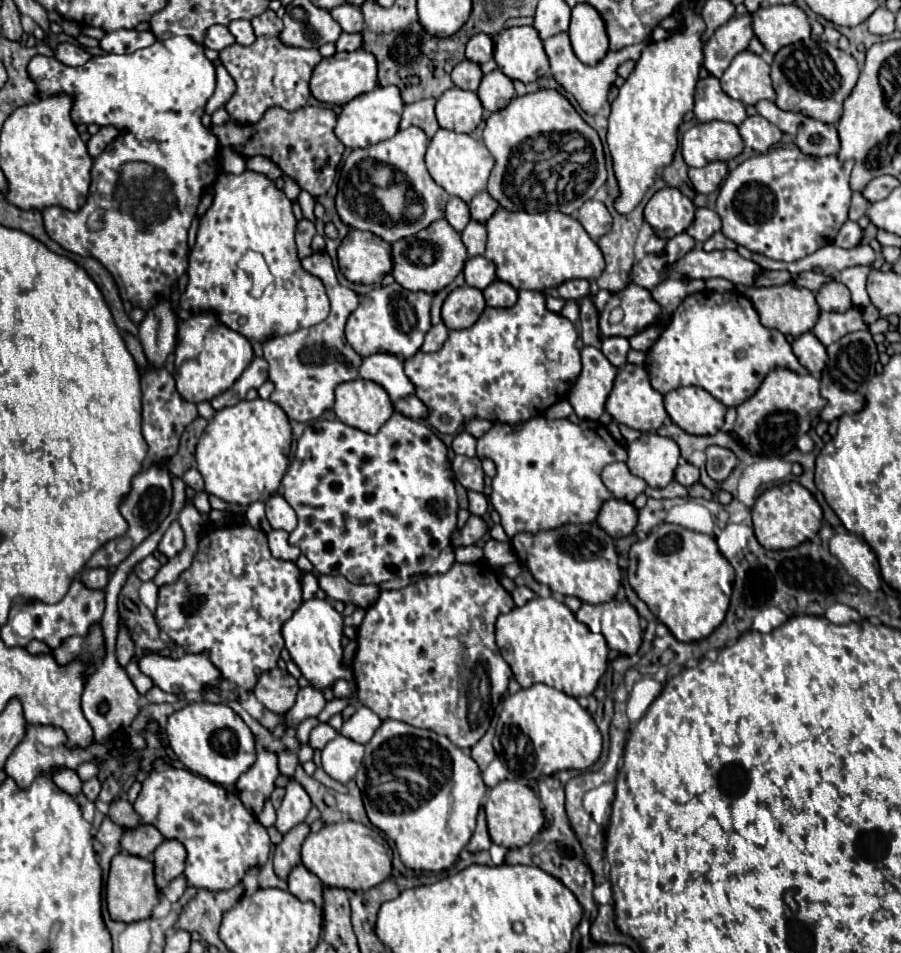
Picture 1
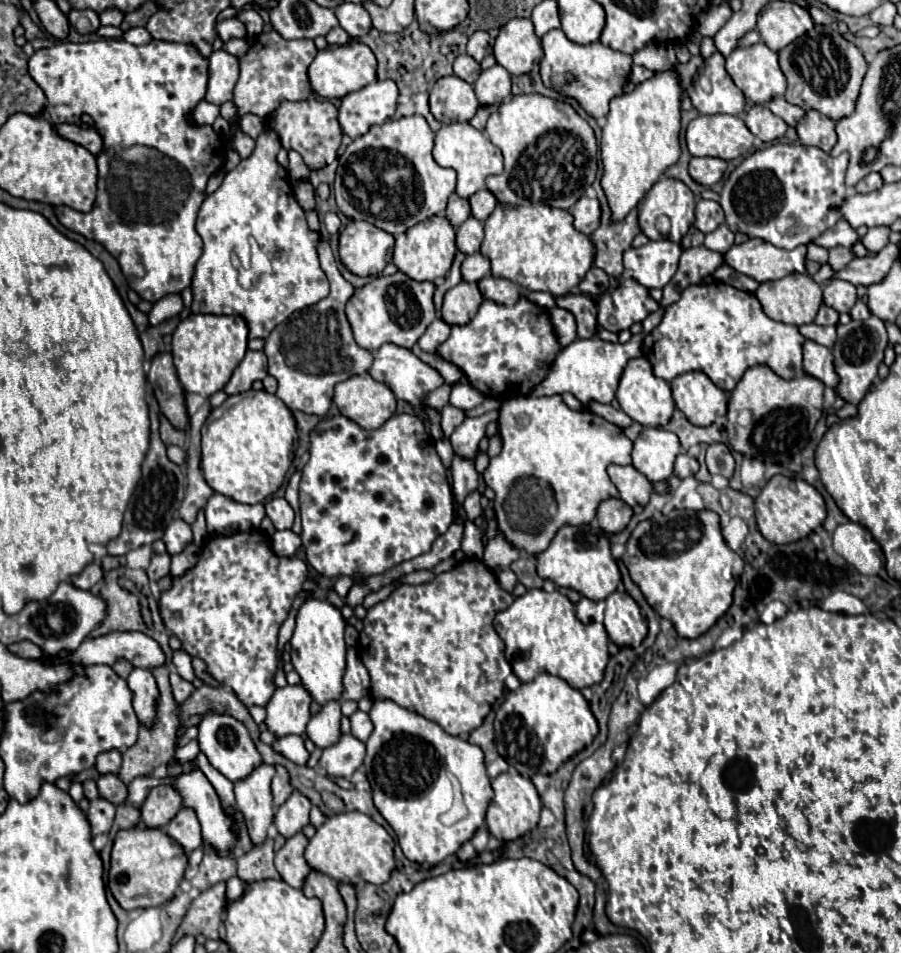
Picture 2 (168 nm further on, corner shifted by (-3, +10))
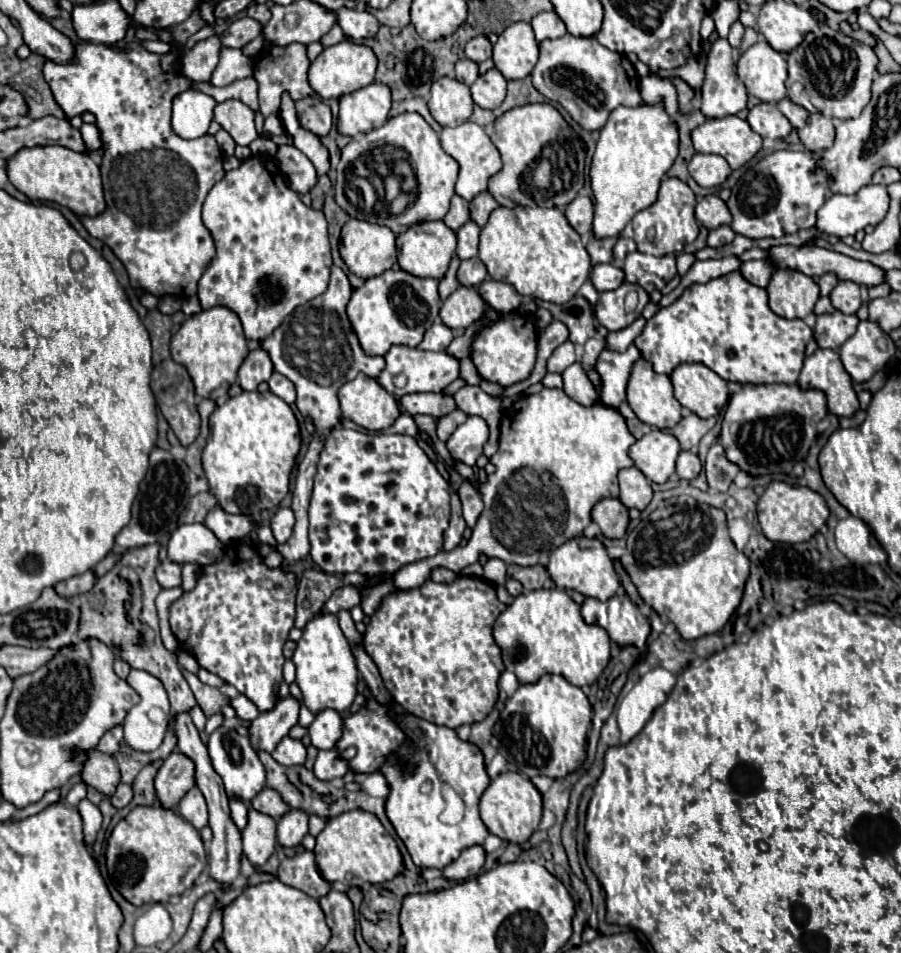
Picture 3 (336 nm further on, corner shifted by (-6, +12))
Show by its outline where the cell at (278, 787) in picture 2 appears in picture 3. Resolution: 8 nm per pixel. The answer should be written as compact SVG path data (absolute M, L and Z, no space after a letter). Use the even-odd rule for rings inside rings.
M264 788L252 802L250 802L250 808L258 810L258 812L266 812L268 816L272 816L274 820L278 820L280 816L284 816L288 812L288 806L284 804L282 796L276 792L276 790L270 790L270 788Z

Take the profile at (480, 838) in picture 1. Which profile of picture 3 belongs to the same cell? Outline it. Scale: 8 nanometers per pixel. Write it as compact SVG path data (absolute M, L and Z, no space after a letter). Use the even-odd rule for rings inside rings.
M472 846L472 848L466 848L460 858L456 858L452 864L448 864L444 870L442 870L442 878L446 880L454 880L454 882L462 882L462 880L468 880L468 878L474 878L480 868L484 866L484 848L482 846Z

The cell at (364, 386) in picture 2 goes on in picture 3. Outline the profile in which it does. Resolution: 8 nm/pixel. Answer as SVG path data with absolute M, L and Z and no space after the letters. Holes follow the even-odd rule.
M358 374L354 380L346 382L338 398L342 416L368 432L382 432L400 416L398 400L366 374Z

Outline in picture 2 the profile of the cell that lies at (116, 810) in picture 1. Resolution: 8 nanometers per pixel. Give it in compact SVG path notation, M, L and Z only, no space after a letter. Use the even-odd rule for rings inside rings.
M105 774L97 780L97 786L99 786L99 794L101 798L109 800L111 804L119 806L119 804L125 804L127 800L127 786L115 776L115 774Z

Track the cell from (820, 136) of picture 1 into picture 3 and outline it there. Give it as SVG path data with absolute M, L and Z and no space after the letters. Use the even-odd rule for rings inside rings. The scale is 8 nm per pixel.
M820 112L810 114L806 126L798 130L798 136L806 150L822 152L834 144L834 122L832 118L826 118Z

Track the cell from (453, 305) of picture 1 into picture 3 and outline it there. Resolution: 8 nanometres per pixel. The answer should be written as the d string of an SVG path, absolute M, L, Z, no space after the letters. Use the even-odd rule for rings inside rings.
M460 286L444 302L440 310L440 318L450 330L466 330L470 324L482 318L484 310L486 310L486 304L476 292L476 288Z

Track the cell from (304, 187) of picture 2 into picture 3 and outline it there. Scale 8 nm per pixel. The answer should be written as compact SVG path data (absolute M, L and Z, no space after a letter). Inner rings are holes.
M292 144L278 146L276 162L282 174L286 176L288 186L298 194L306 194L316 186L318 180L312 162L302 152L298 152L298 148L294 148Z

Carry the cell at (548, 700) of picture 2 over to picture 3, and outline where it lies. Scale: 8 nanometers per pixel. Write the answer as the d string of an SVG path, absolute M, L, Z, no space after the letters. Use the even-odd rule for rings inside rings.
M544 674L536 684L522 684L514 696L506 702L500 712L500 720L494 724L494 736L500 746L498 752L508 760L508 764L526 778L532 776L548 776L548 778L564 778L566 774L578 770L586 760L586 736L592 724L592 706L584 692L570 684L564 676Z

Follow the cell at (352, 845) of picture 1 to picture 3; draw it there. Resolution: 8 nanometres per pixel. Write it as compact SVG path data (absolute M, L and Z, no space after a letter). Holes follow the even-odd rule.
M350 810L342 816L330 818L326 828L316 836L316 864L324 880L340 880L346 886L380 884L392 880L396 874L404 872L402 854L396 840L386 832L382 822L362 810Z

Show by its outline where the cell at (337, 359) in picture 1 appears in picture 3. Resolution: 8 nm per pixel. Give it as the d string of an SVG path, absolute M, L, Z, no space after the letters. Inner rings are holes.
M332 266L328 290L298 306L294 314L290 314L284 324L262 342L262 348L270 354L274 362L274 370L284 374L288 380L296 386L296 406L302 412L304 418L310 418L314 422L316 434L312 436L308 444L308 452L304 460L298 466L296 474L296 488L292 498L292 512L296 516L294 532L288 542L278 544L278 552L282 556L282 568L298 562L304 558L310 550L308 544L308 508L310 508L310 496L312 496L312 484L316 476L316 464L318 456L324 448L324 442L328 434L340 424L340 406L338 406L338 390L342 384L352 380L358 372L364 372L370 378L378 378L378 372L386 366L382 356L366 356L364 350L358 344L358 338L350 326L350 320L346 316L346 304L350 300L352 286L342 272L342 268Z

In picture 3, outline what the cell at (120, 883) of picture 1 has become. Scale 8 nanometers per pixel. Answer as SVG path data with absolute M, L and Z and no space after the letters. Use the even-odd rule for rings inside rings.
M136 806L112 830L106 846L106 866L112 884L130 904L134 906L152 904L152 902L166 904L172 896L180 896L184 890L188 890L194 884L194 880L202 874L206 866L206 850L200 832L182 816L178 816L176 810L172 808L168 810L162 806Z

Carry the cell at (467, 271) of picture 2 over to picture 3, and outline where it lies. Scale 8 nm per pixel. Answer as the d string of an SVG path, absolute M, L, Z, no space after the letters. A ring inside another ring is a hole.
M480 258L462 260L462 264L458 268L458 282L462 286L474 286L476 288L486 276L488 276L488 272L486 272L486 266L482 264Z

